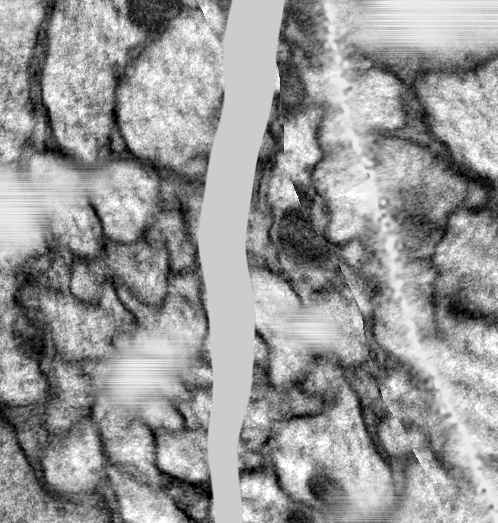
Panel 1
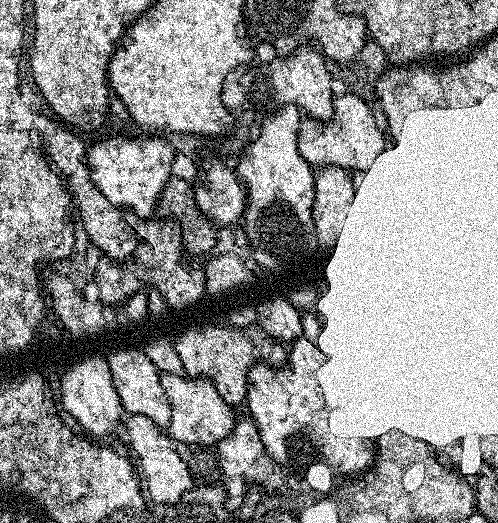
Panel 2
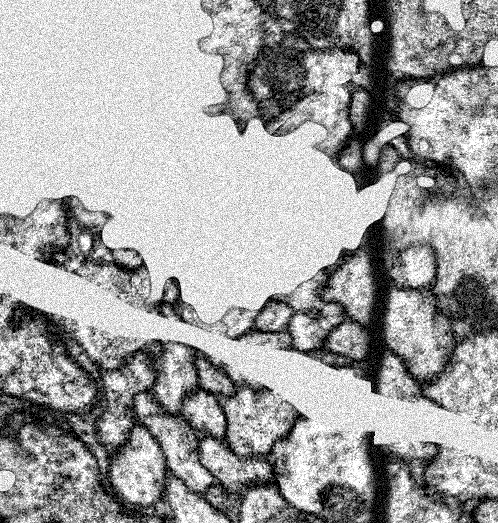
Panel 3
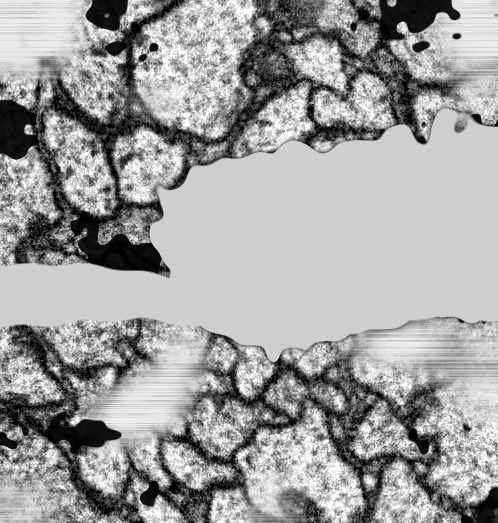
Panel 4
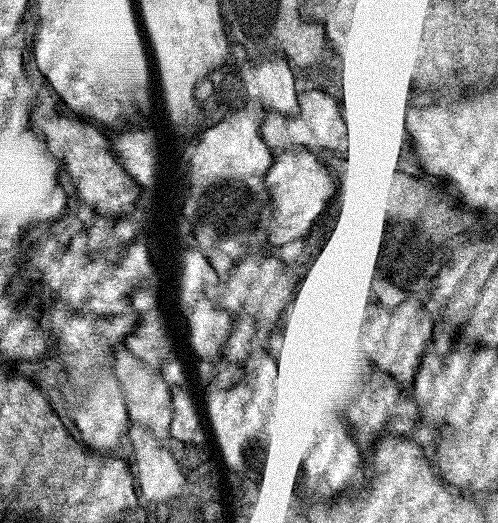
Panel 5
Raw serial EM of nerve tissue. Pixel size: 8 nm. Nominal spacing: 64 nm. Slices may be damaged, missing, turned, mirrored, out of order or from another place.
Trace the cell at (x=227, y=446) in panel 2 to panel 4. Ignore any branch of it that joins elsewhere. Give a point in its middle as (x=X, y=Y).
(x=231, y=520)

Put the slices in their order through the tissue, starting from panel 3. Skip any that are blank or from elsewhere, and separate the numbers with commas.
3, 4, 1, 5, 2

